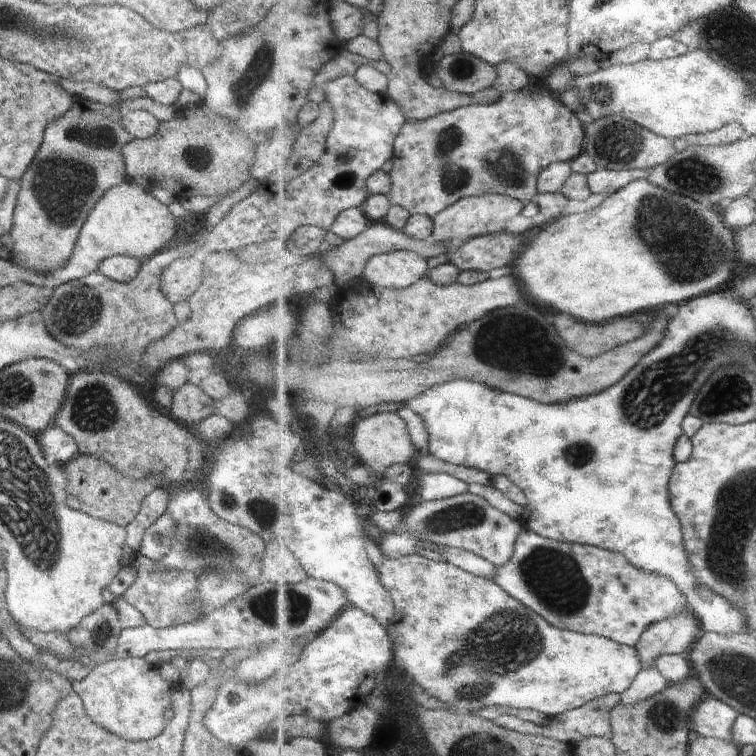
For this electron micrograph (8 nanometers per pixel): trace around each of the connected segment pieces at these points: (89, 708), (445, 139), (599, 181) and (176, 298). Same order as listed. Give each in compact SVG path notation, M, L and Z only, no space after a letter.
M156 656L104 661L92 668L84 680L71 683L72 693L76 693L80 697L88 716L108 732L127 741L138 742L155 739L168 724L164 711L171 705L173 691L173 685L161 677L160 671L157 669L157 661Z
M524 91L504 93L502 100L498 104L490 104L490 106L478 106L478 103L457 108L456 111L442 113L438 116L426 120L410 119L410 126L406 124L404 130L400 132L394 149L394 160L390 164L390 173L393 178L393 193L390 196L391 204L402 205L407 208L413 215L430 215L433 219L445 211L449 206L456 204L459 200L466 197L481 197L488 193L502 193L513 196L514 198L524 201L525 204L535 201L538 197L539 183L541 174L554 163L571 162L574 158L578 158L583 154L584 144L586 144L586 132L584 132L584 123L576 112L570 110L568 106L564 106L562 102L554 100L554 97L543 95L541 97L533 96Z
M598 169L589 175L589 183L594 193L616 194L619 190L626 188L638 179L648 179L650 170L624 169Z
M200 255L179 258L171 262L161 274L160 290L172 303L186 301L201 285L203 261Z

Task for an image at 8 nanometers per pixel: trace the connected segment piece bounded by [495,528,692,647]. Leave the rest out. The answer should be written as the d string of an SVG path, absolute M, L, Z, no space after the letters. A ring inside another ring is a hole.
M524 528L519 536L517 550L513 559L508 564L499 568L499 575L495 576L495 580L498 584L502 585L502 588L506 589L506 592L509 592L513 597L521 600L526 606L528 606L528 608L534 608L534 612L537 612L540 616L549 620L551 625L554 625L559 629L578 631L586 633L587 635L600 635L618 641L622 645L630 645L633 647L636 647L638 643L642 642L642 636L645 635L645 632L648 631L653 624L661 623L665 620L673 619L674 617L692 612L689 596L686 596L686 593L679 587L679 584L675 580L672 580L672 578L658 573L651 573L646 569L640 568L621 552L614 552L607 548L590 546L582 543L574 544L549 539L548 537L542 536L540 533L531 531L528 528Z

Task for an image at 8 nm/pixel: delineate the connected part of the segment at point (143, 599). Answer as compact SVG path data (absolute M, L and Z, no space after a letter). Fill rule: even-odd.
M138 552L135 556L136 560L133 565L138 569L138 574L132 586L122 597L144 615L148 625L155 629L164 629L200 619L200 614L197 612L200 608L197 595L197 574L190 569L162 568L162 563L150 561Z

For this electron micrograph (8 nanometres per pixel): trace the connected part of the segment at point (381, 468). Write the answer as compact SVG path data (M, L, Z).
M395 412L377 413L364 419L357 419L351 440L352 445L360 455L360 459L383 476L386 475L386 471L388 472L388 468L394 464L404 464L407 468L411 467L419 454L414 442L412 442L406 420Z

